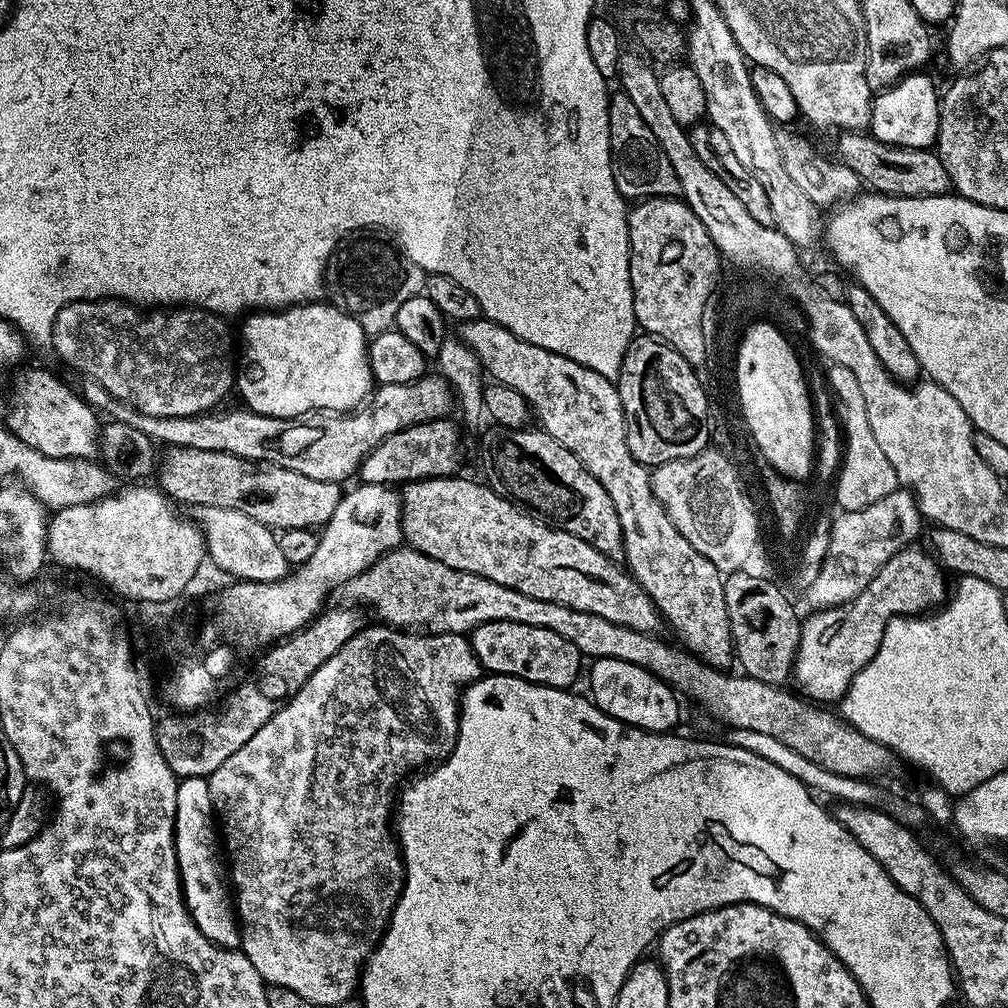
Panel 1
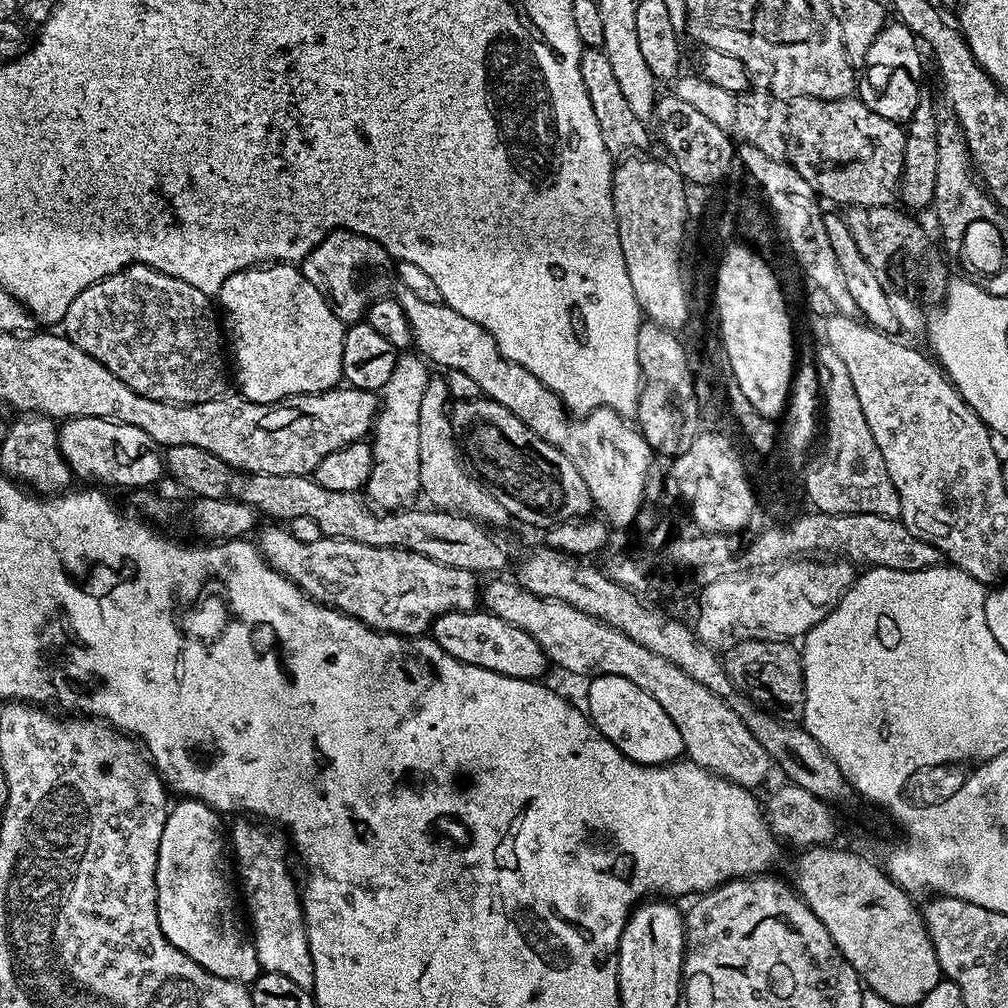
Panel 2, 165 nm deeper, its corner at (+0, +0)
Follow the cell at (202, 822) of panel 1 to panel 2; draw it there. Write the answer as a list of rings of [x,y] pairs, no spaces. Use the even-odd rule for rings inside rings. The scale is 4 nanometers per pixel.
[[[180,798],[171,805],[166,826],[162,830],[162,842],[158,842],[158,862],[156,863],[156,909],[158,910],[158,926],[162,926],[162,934],[182,954],[186,954],[194,962],[206,970],[210,970],[215,976],[226,978],[227,980],[237,980],[239,984],[251,985],[252,981],[260,975],[262,969],[256,957],[256,944],[253,942],[249,929],[246,927],[246,916],[242,911],[242,896],[238,891],[238,877],[234,871],[234,860],[230,855],[230,844],[226,839],[226,828],[220,825],[221,813],[206,803],[204,800],[194,800],[191,798]]]

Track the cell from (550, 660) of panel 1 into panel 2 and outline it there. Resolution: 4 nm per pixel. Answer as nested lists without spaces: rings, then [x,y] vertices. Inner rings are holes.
[[[487,610],[442,614],[433,622],[430,636],[442,646],[442,650],[446,650],[446,654],[470,666],[494,670],[510,678],[539,681],[543,677],[540,675],[550,668],[548,655],[537,640],[526,634],[526,630],[518,630],[518,626],[493,616]]]

